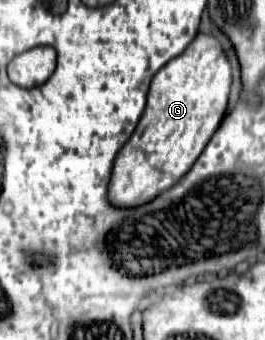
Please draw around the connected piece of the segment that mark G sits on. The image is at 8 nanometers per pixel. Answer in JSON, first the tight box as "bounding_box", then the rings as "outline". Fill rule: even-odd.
{"bounding_box":[108,34,232,206],"outline":[[[198,34],[192,44],[176,58],[172,58],[164,68],[158,70],[158,74],[152,78],[146,110],[138,122],[138,128],[130,136],[130,140],[124,144],[124,148],[118,152],[112,180],[108,188],[108,198],[114,206],[140,206],[156,198],[160,192],[174,186],[196,162],[196,158],[206,148],[208,140],[216,132],[230,96],[232,86],[232,66],[230,60],[222,48],[222,44],[210,36],[210,34]]]}

